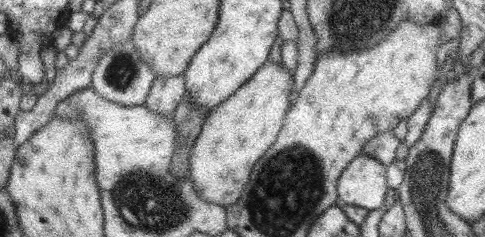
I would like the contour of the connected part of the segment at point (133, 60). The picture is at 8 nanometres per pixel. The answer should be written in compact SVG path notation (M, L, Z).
M124 40L110 50L106 50L91 75L89 88L97 93L102 99L114 102L122 106L135 106L144 103L146 94L154 79L151 67L138 56L136 48L130 40Z

